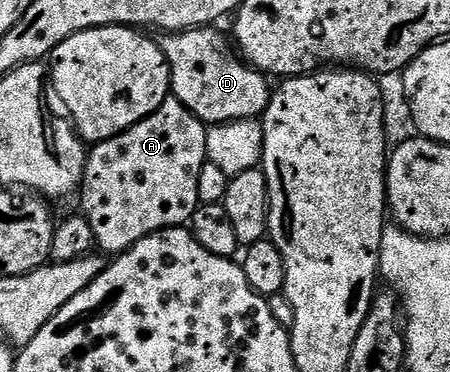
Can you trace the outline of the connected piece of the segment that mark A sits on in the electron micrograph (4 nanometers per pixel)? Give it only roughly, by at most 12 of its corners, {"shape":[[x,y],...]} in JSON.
{"shape":[[167,98],[89,149],[99,253],[189,225],[207,125]]}

